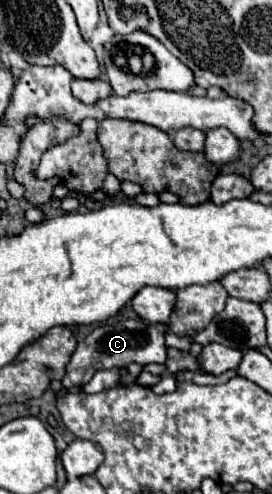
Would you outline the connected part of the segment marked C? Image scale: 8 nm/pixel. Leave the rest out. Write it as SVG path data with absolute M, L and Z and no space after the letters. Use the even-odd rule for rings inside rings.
M126 319L118 323L106 323L96 327L82 343L78 343L70 363L68 371L74 369L86 369L82 383L88 383L92 375L100 369L112 369L112 367L126 367L130 363L166 363L168 347L164 345L164 333L156 329L156 325L140 321L140 319Z

